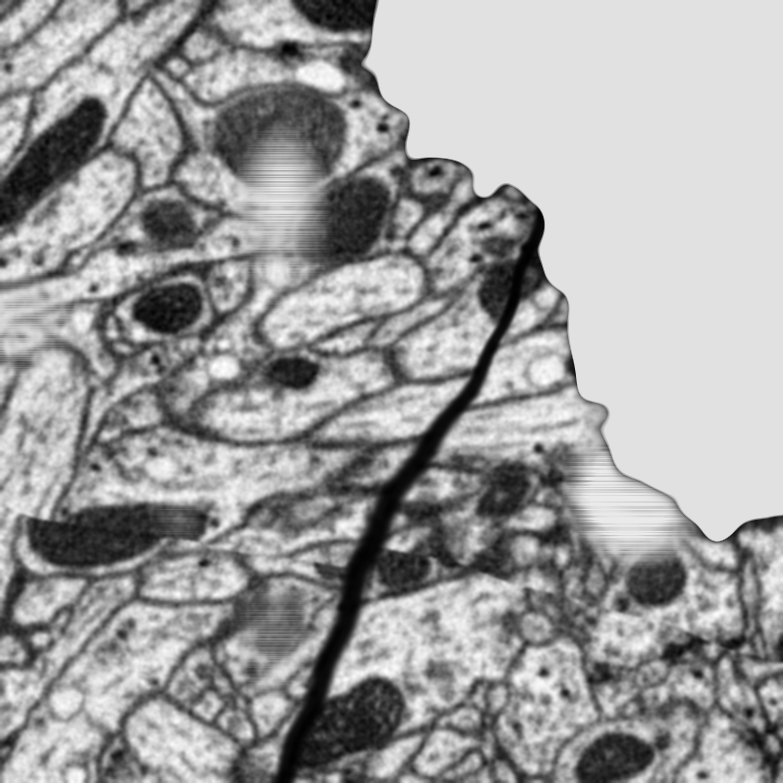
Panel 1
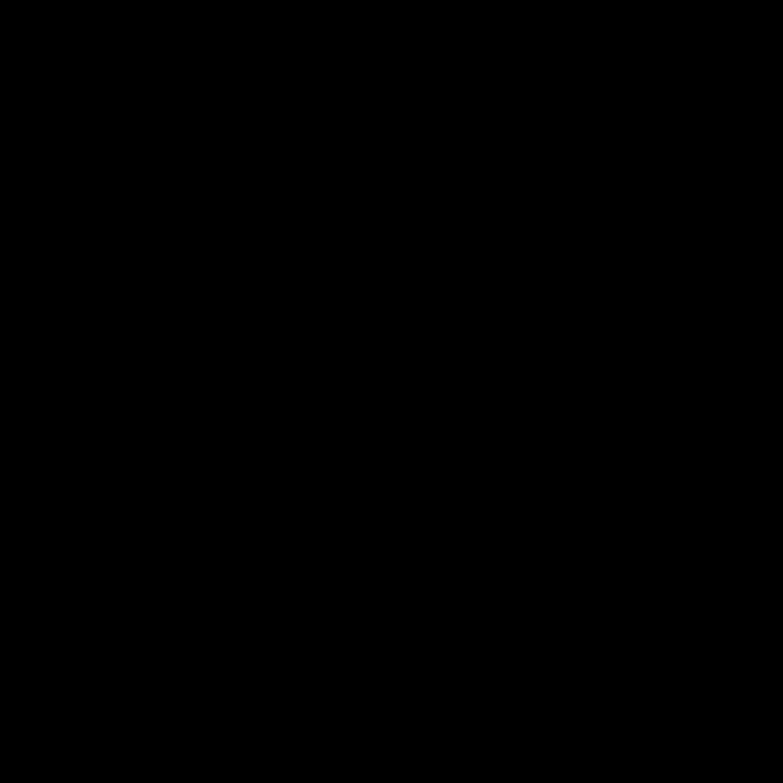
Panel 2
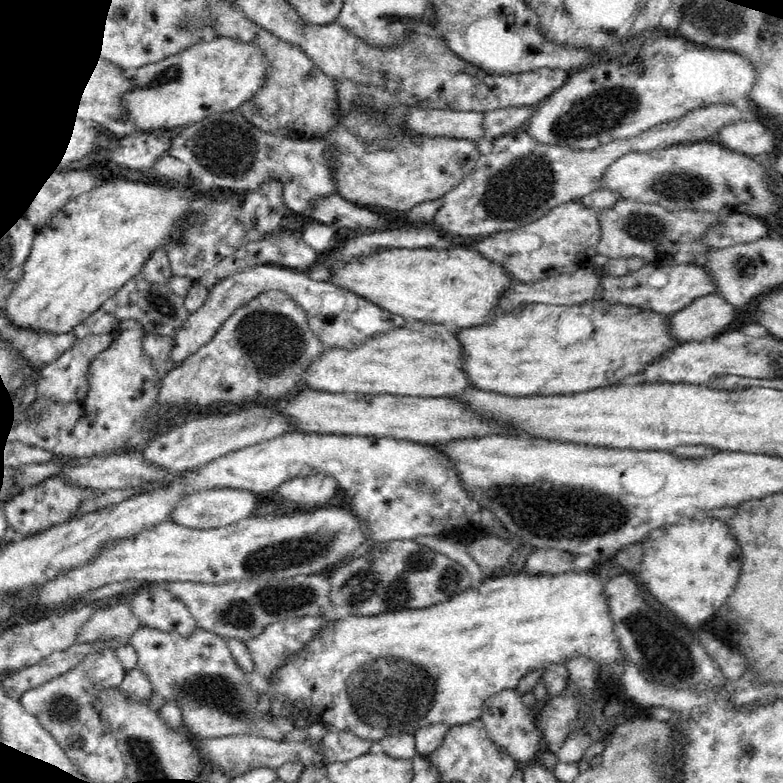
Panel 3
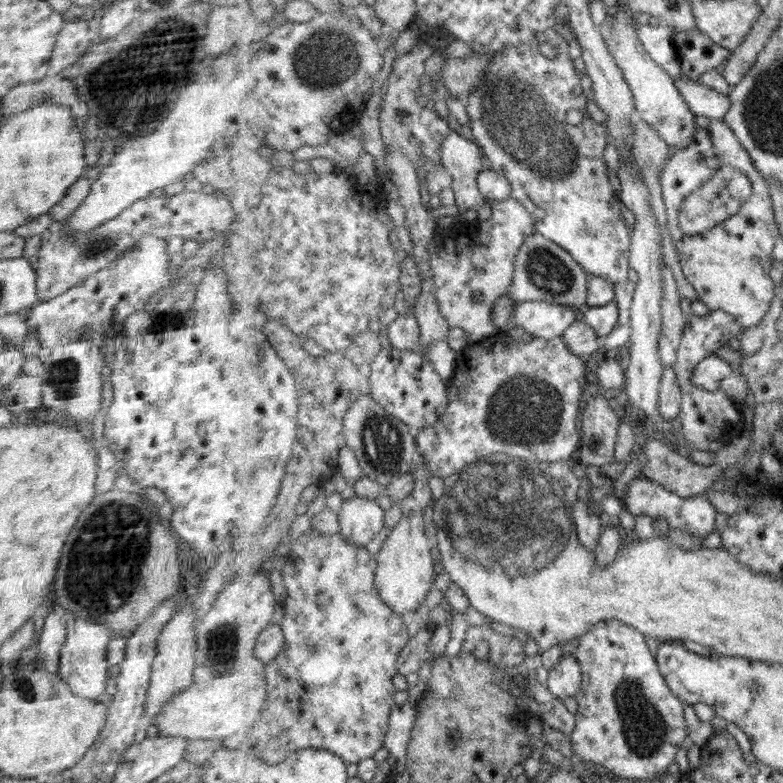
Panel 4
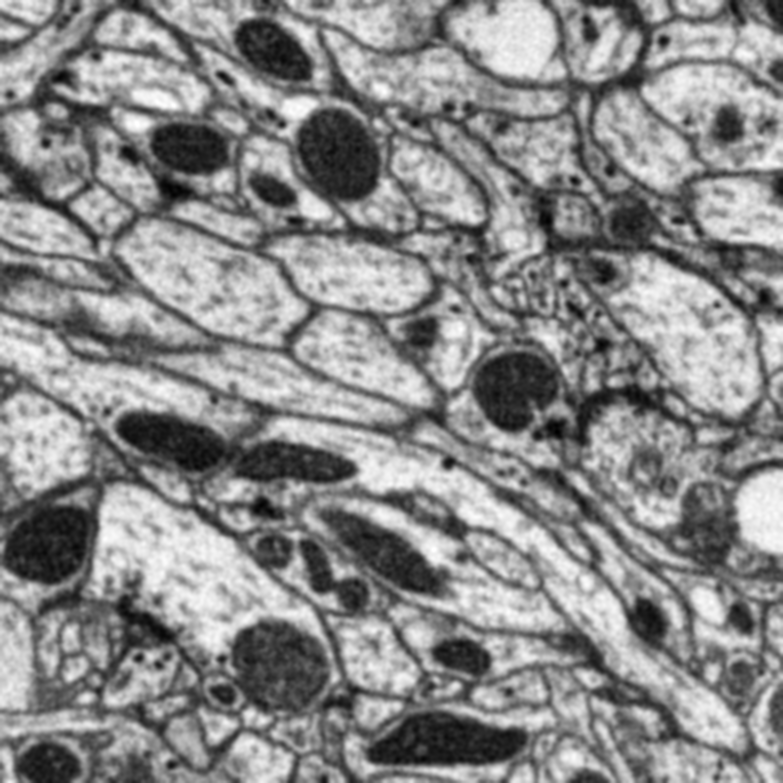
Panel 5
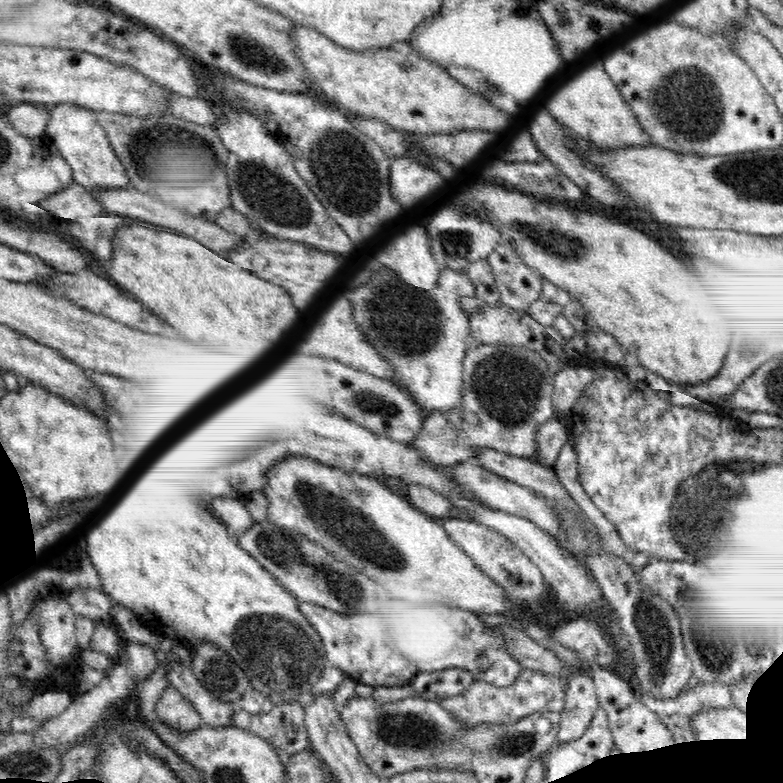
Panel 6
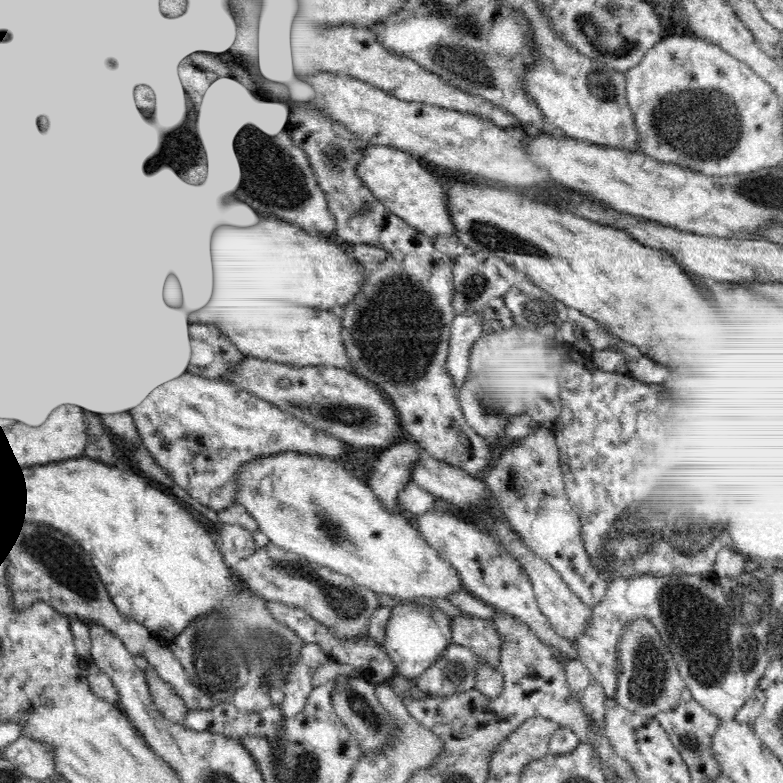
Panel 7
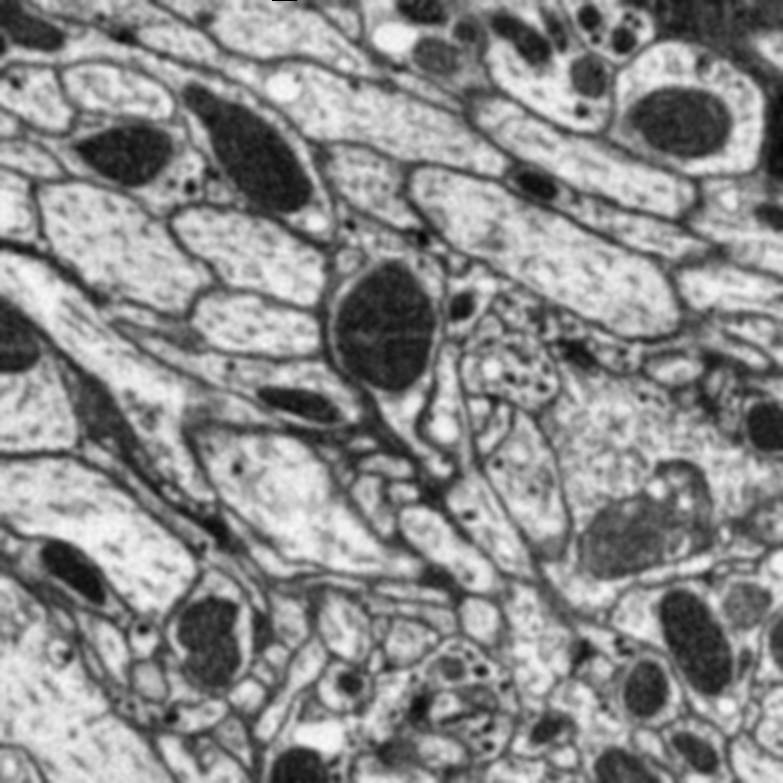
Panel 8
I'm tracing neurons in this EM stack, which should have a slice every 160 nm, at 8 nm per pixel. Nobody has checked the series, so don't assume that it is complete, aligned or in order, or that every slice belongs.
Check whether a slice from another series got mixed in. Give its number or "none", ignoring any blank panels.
4

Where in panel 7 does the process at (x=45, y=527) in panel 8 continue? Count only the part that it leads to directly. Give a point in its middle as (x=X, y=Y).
(x=163, y=569)

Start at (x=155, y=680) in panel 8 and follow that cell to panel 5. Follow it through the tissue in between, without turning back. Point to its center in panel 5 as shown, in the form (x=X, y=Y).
(x=184, y=733)

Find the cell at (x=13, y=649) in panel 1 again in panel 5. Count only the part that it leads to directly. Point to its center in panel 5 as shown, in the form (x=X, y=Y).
(x=745, y=675)

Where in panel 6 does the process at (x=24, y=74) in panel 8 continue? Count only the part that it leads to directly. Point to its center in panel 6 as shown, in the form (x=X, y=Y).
(x=75, y=131)

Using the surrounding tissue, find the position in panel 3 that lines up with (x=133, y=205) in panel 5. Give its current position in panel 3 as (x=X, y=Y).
(x=697, y=304)

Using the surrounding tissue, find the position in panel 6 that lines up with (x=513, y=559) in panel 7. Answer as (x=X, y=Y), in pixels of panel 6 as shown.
(x=519, y=557)

